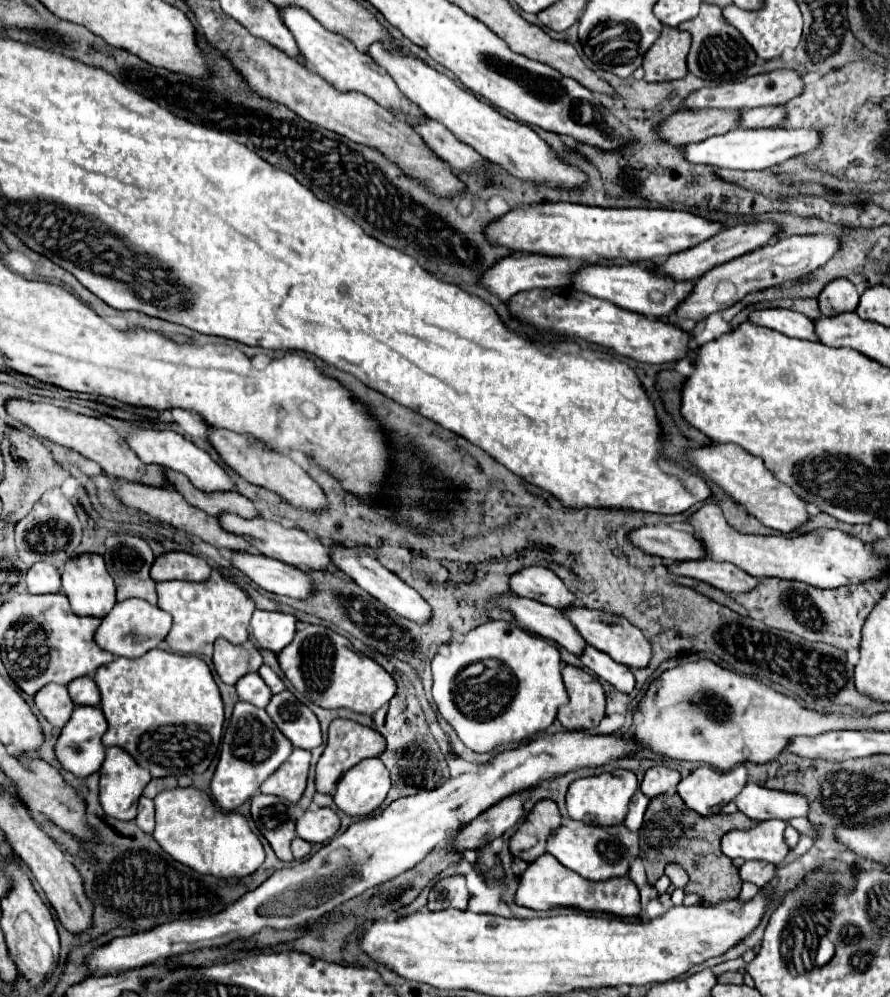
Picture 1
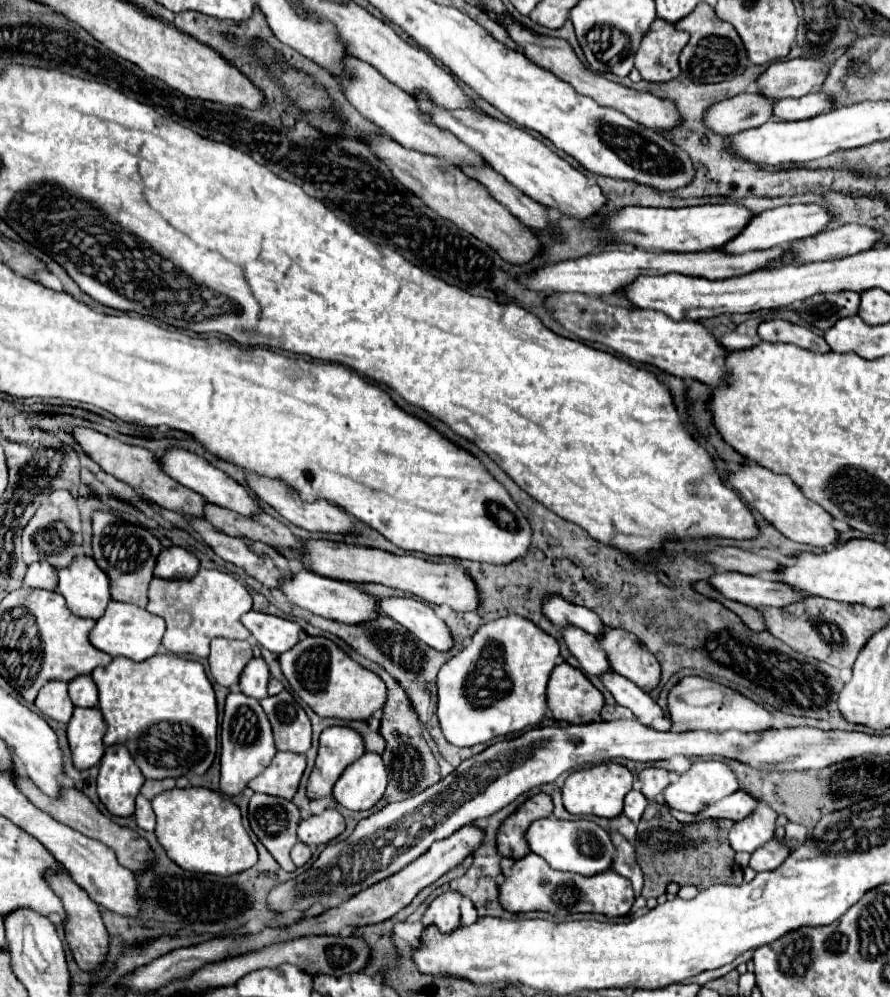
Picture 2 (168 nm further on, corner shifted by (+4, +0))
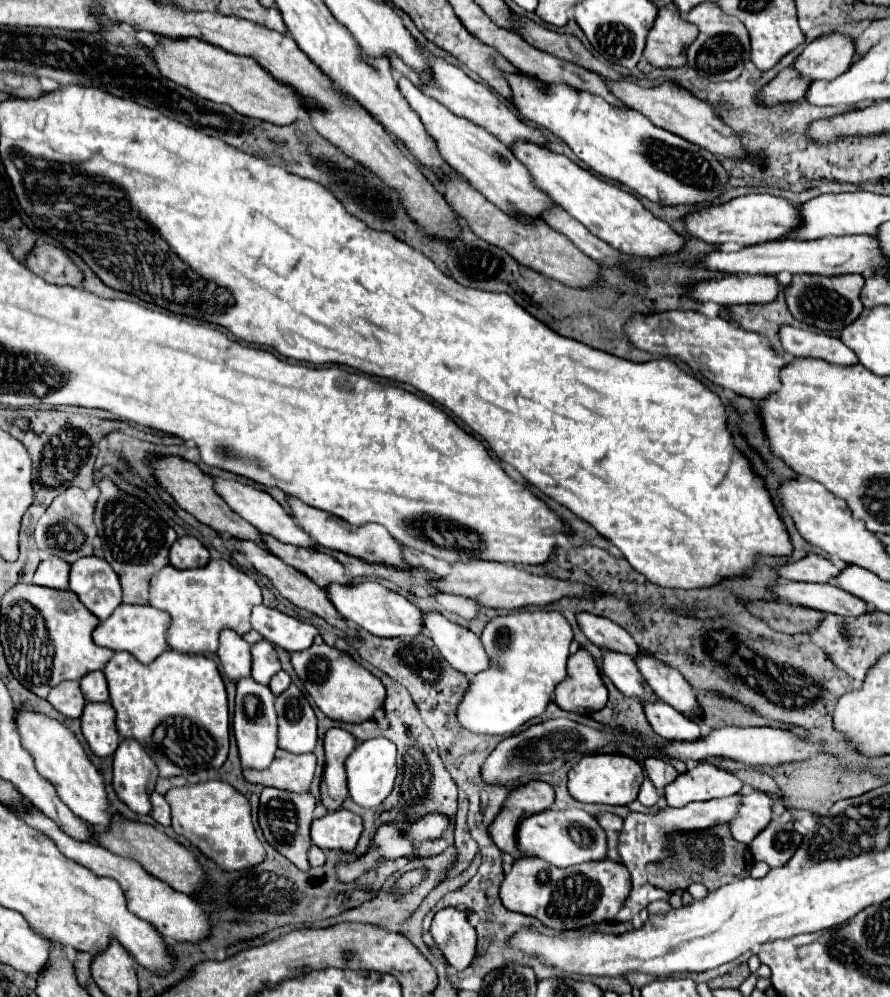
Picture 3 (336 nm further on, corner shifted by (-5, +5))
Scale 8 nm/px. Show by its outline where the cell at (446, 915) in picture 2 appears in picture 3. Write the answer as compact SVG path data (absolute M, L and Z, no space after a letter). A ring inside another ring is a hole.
M443 908L433 916L431 934L447 958L457 970L463 970L471 964L475 956L477 934L467 920L467 912L459 908Z

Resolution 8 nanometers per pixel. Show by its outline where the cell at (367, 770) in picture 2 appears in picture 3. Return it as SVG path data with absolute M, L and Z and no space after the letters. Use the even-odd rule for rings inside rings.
M371 738L361 742L353 754L345 762L347 768L347 786L349 786L349 796L353 798L355 804L363 808L375 808L379 806L393 790L393 780L397 774L397 764L395 764L395 744L387 738Z

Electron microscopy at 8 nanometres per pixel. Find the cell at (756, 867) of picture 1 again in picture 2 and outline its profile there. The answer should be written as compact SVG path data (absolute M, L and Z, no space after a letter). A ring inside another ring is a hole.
M768 841L768 845L764 845L762 849L756 849L750 857L750 867L754 871L772 871L776 867L780 867L784 863L784 859L788 857L790 847L784 841Z

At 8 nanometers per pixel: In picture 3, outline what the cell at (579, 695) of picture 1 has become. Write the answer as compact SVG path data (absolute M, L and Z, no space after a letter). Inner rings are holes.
M577 650L567 660L567 678L557 684L553 702L567 712L595 712L607 704L607 688L589 652Z

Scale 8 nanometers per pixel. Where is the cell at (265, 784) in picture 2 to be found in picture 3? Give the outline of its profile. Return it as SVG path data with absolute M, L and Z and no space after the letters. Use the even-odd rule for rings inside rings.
M277 750L275 760L265 770L243 770L247 782L273 786L287 792L307 792L315 772L315 754L293 754Z

